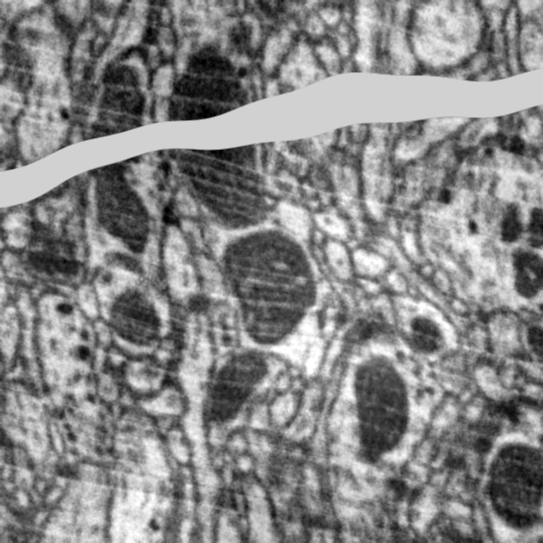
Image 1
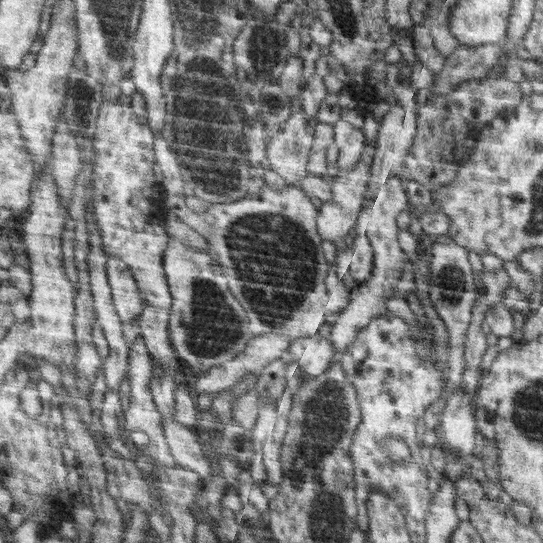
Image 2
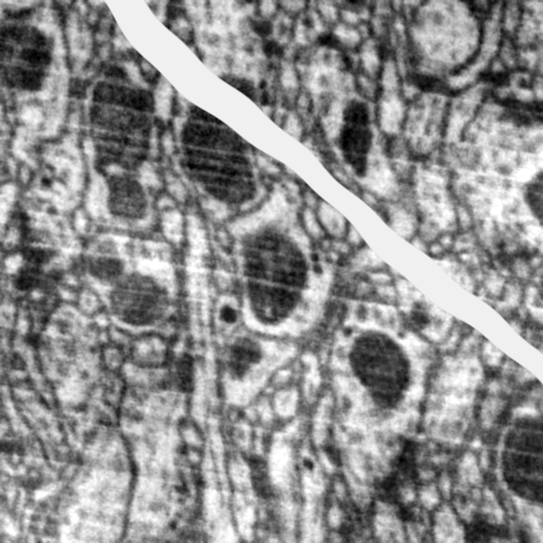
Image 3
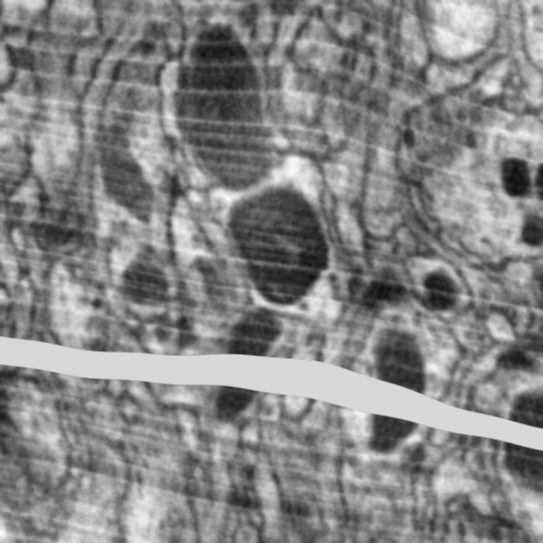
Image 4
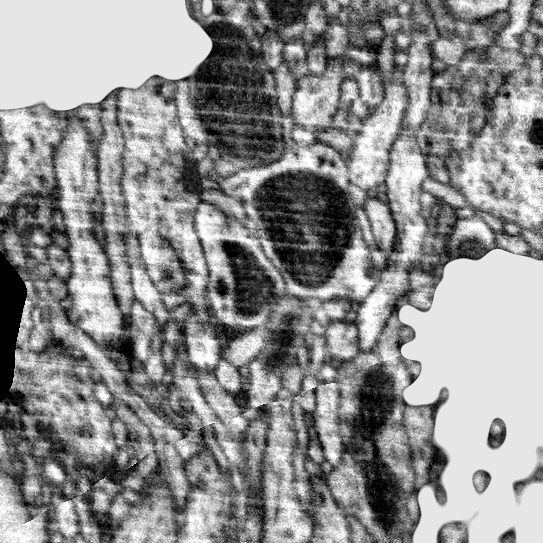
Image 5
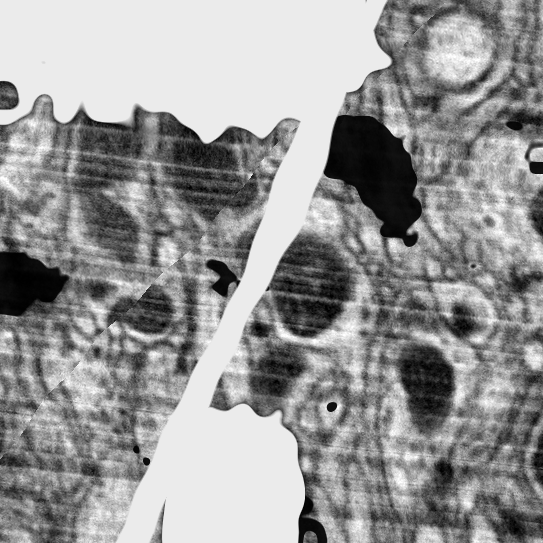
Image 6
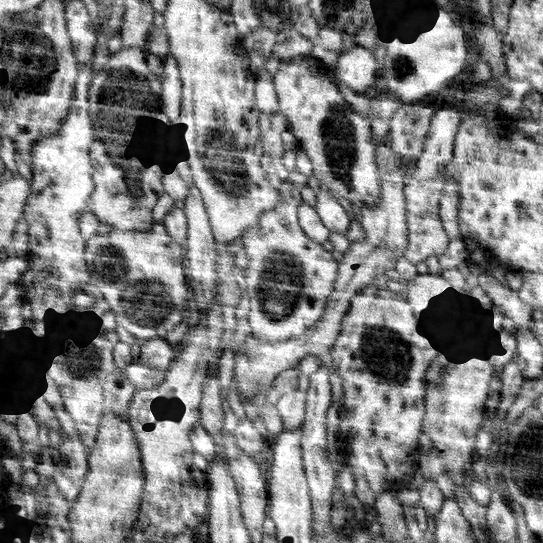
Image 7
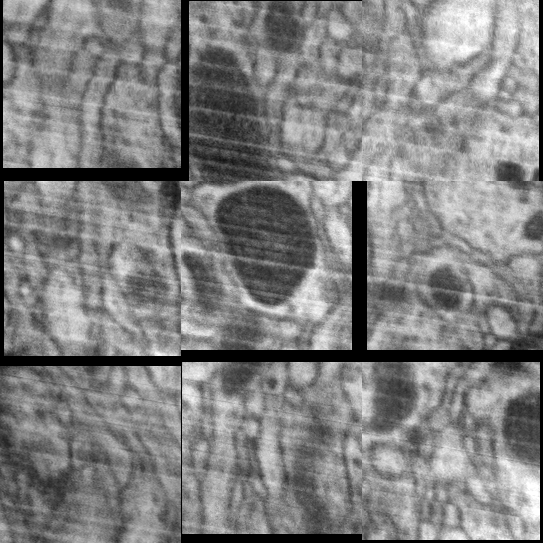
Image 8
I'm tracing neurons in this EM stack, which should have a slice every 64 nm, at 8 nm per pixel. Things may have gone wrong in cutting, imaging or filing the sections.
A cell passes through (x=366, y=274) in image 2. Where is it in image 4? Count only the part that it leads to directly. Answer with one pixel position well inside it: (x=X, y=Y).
(x=348, y=224)

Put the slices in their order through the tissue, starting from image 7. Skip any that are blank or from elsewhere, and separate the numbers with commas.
7, 3, 6, 1, 4, 8, 5, 2

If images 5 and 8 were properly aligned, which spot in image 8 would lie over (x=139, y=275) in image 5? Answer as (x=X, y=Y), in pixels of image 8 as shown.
(x=110, y=286)

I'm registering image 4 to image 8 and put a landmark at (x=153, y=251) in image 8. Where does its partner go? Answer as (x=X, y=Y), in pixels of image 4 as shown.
(x=152, y=247)

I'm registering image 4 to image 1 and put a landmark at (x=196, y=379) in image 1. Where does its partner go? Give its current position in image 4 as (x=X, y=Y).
(x=210, y=336)

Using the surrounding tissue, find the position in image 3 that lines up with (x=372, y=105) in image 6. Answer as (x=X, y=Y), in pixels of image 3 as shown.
(x=369, y=79)

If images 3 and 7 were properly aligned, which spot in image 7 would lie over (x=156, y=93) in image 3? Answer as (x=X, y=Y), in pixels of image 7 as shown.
(x=161, y=94)

